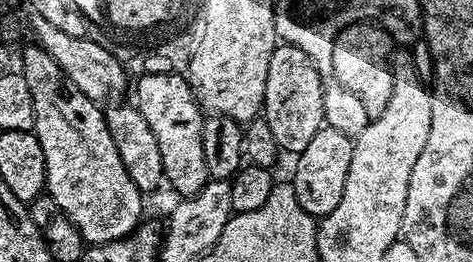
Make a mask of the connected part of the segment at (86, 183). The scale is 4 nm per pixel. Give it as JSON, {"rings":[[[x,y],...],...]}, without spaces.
{"rings":[[[31,44],[22,54],[20,72],[31,89],[32,101],[35,105],[34,135],[40,140],[40,148],[44,148],[44,164],[46,165],[45,193],[56,200],[59,211],[66,215],[80,232],[80,236],[88,244],[103,246],[106,242],[115,242],[127,238],[143,221],[142,191],[132,184],[132,176],[124,168],[124,160],[120,160],[120,152],[116,152],[116,144],[112,144],[112,132],[108,132],[108,124],[103,107],[94,102],[76,84],[66,78],[66,73],[52,60],[50,53],[37,44]]]}

